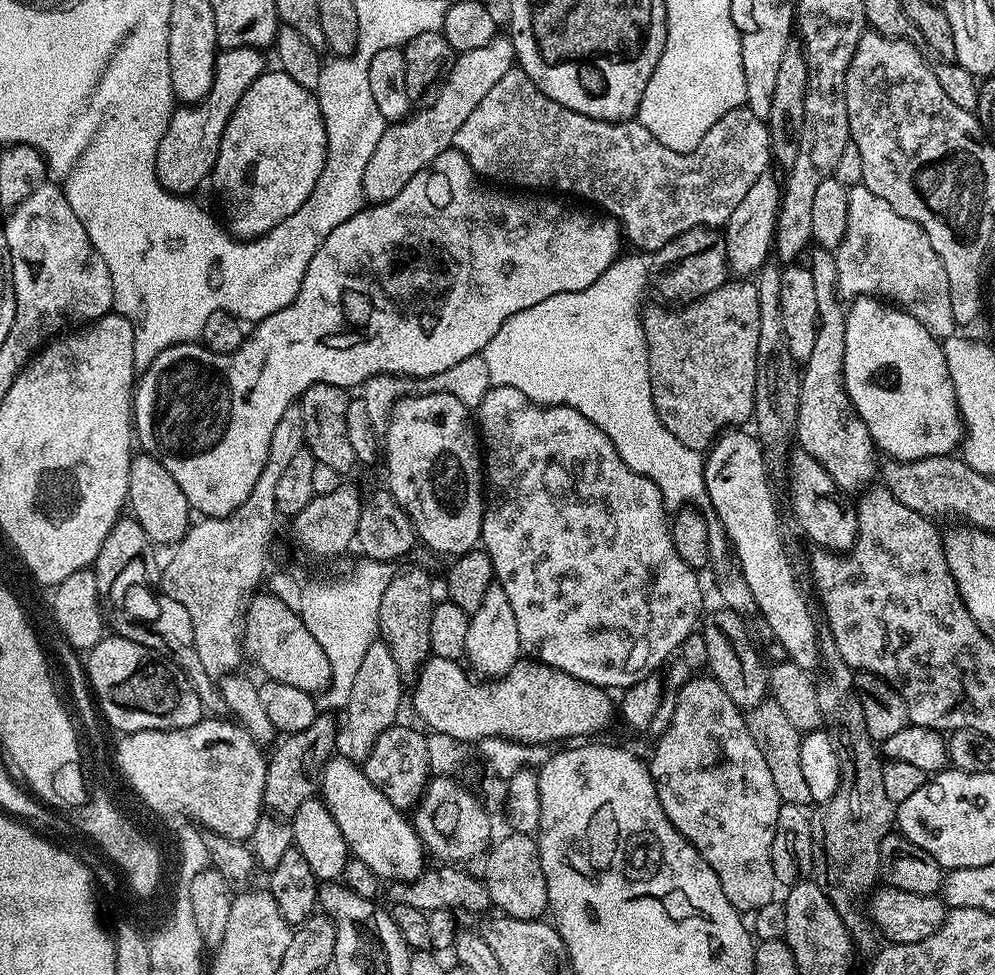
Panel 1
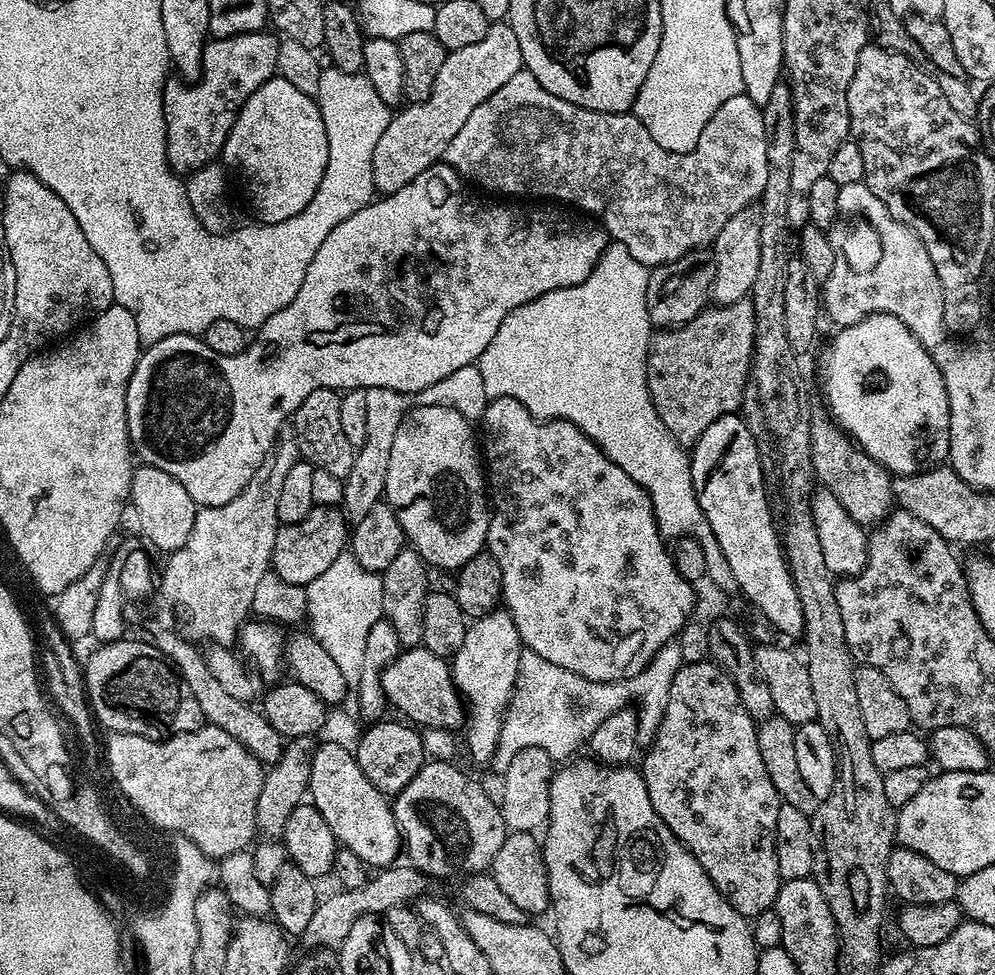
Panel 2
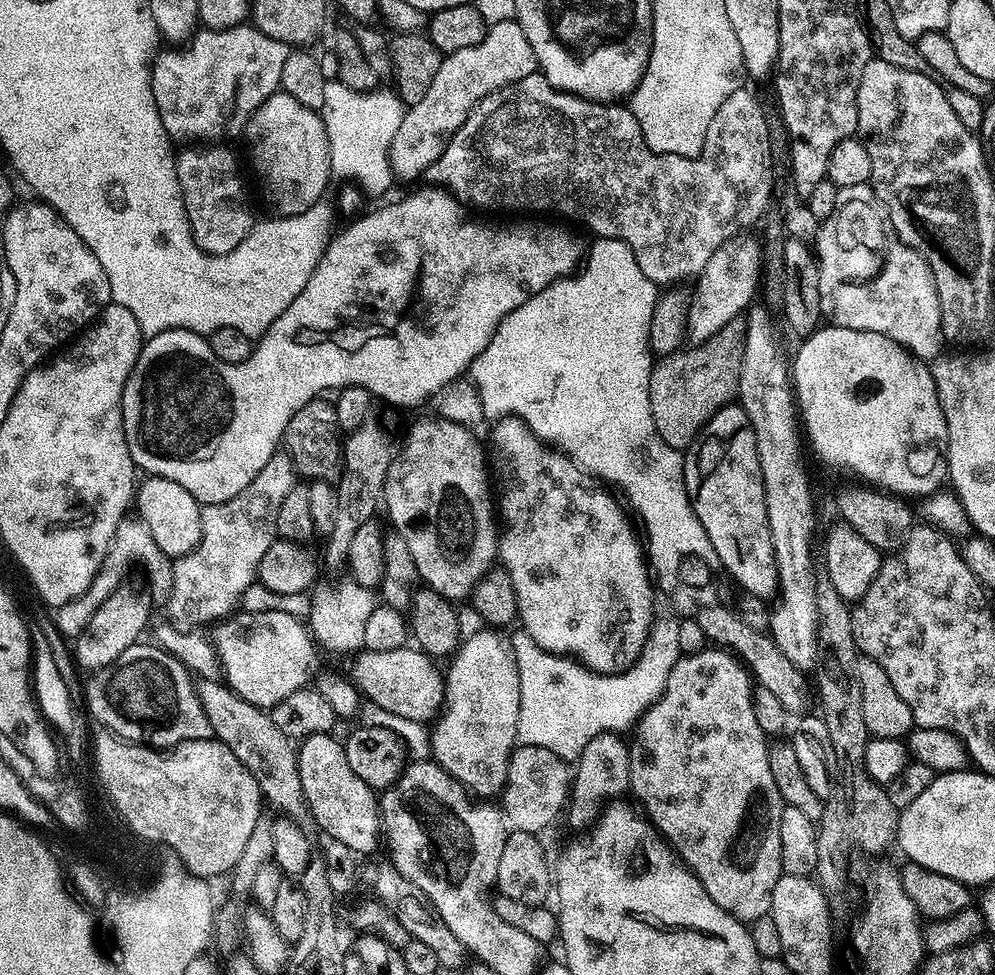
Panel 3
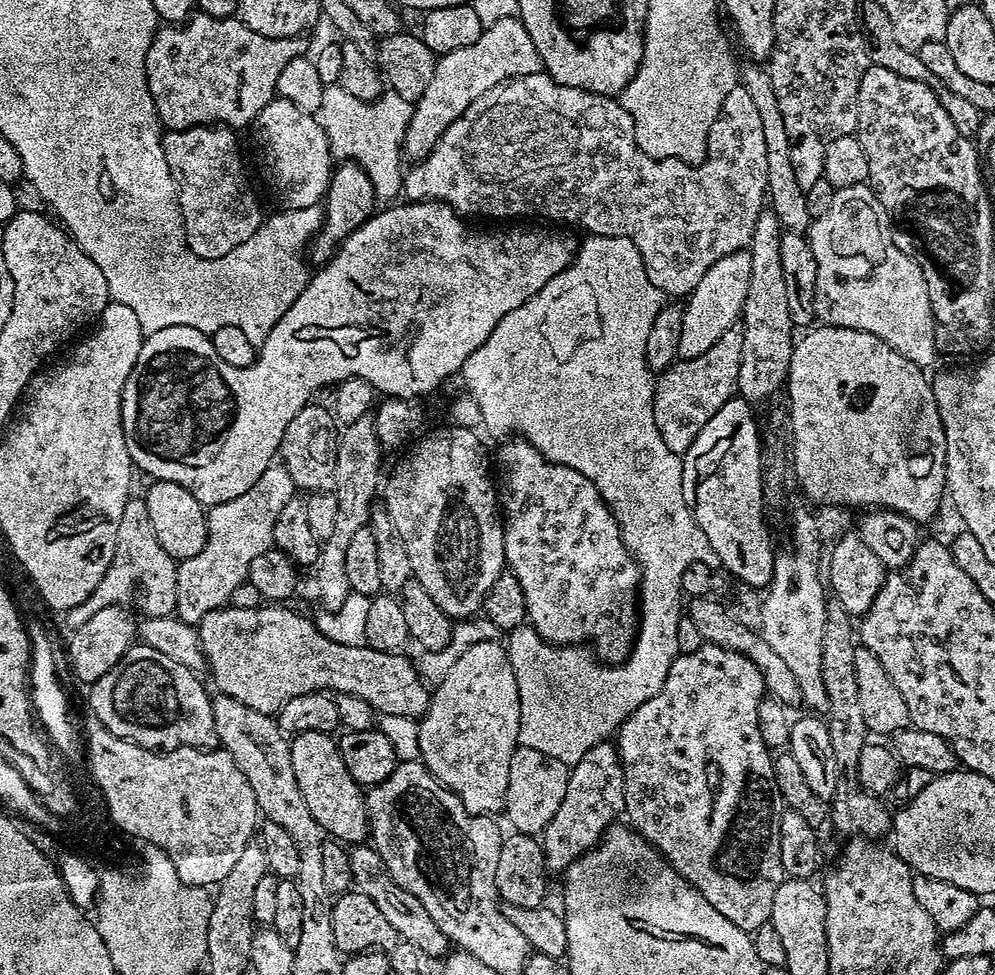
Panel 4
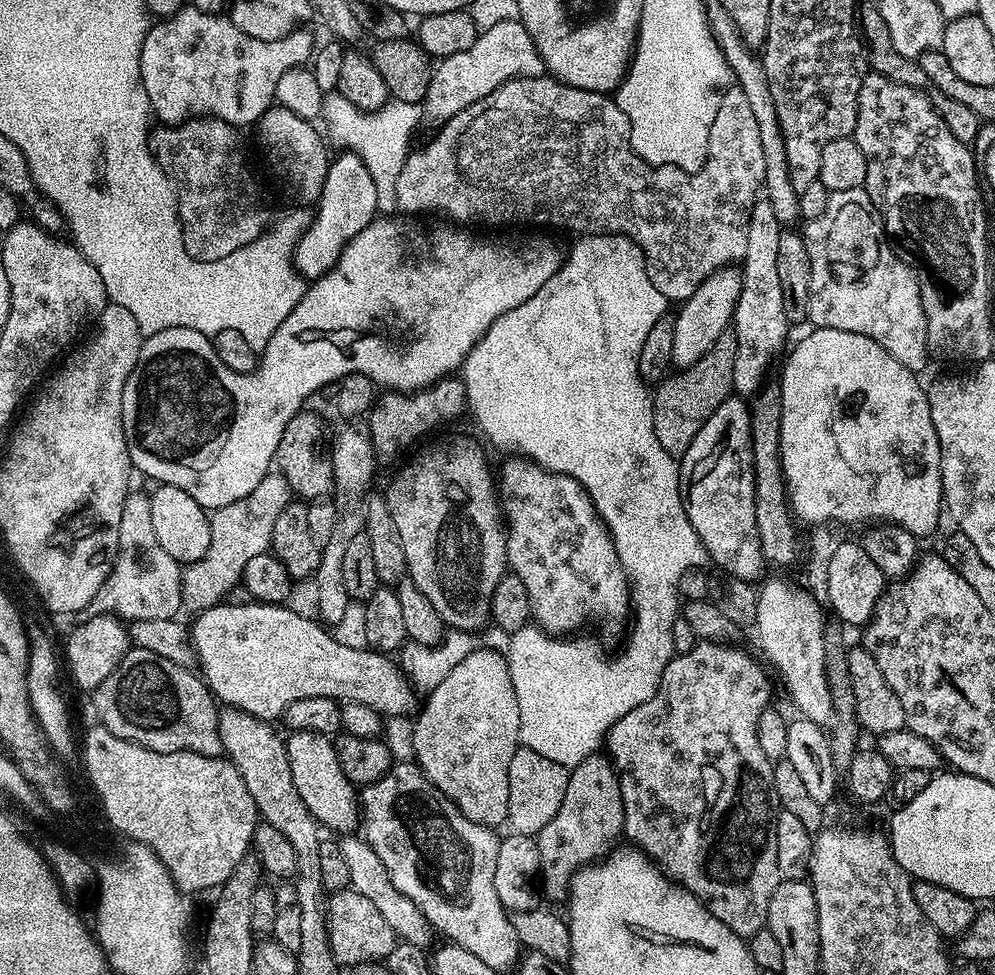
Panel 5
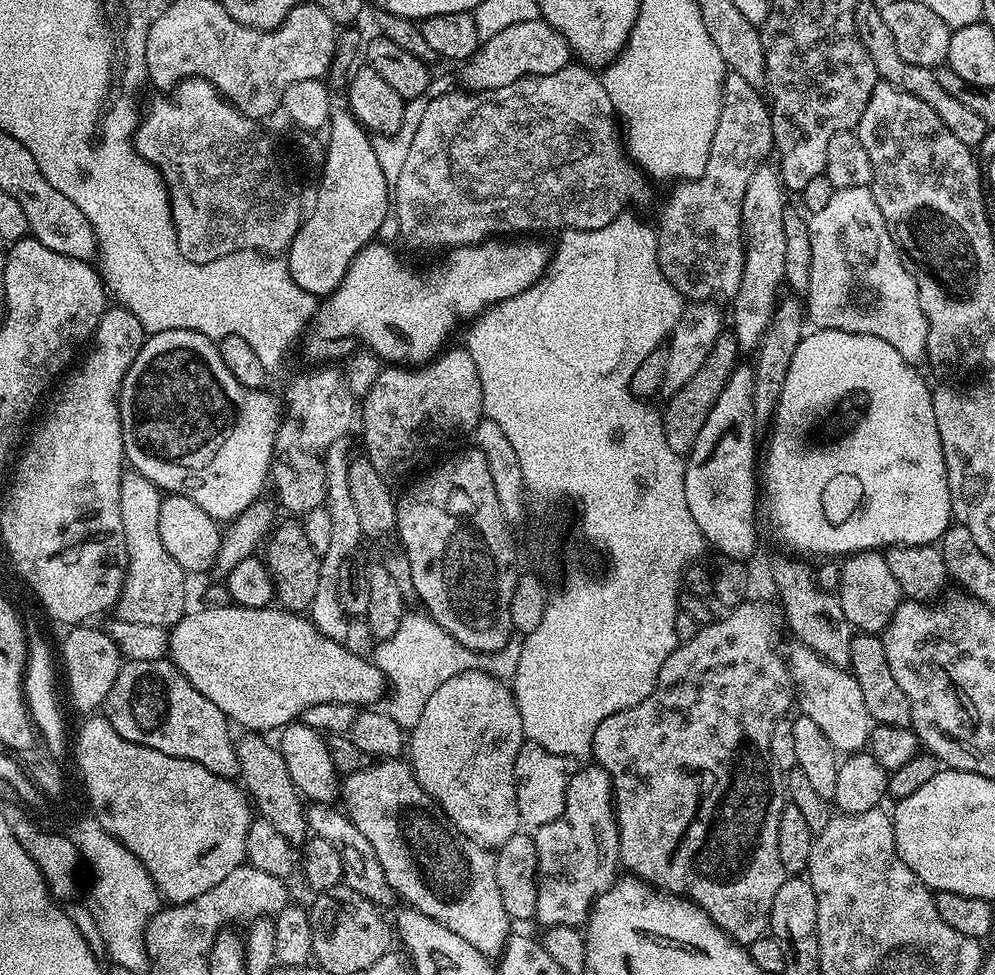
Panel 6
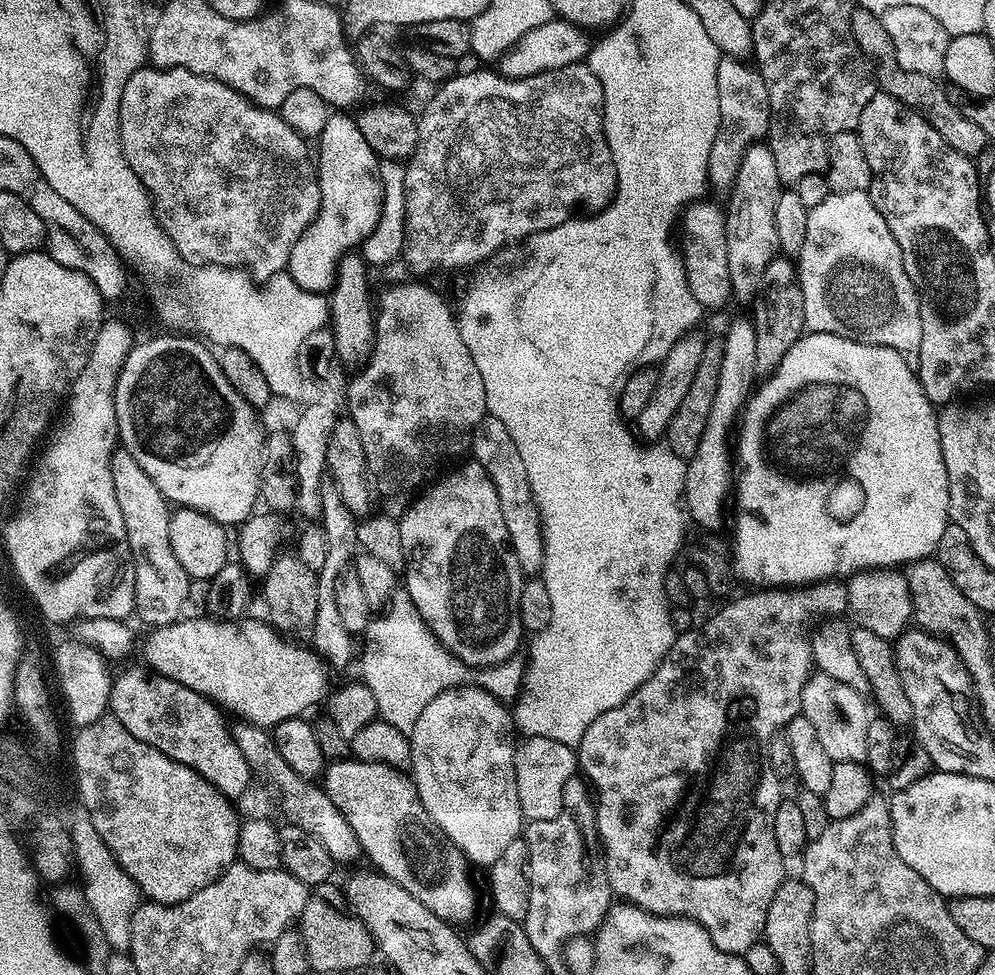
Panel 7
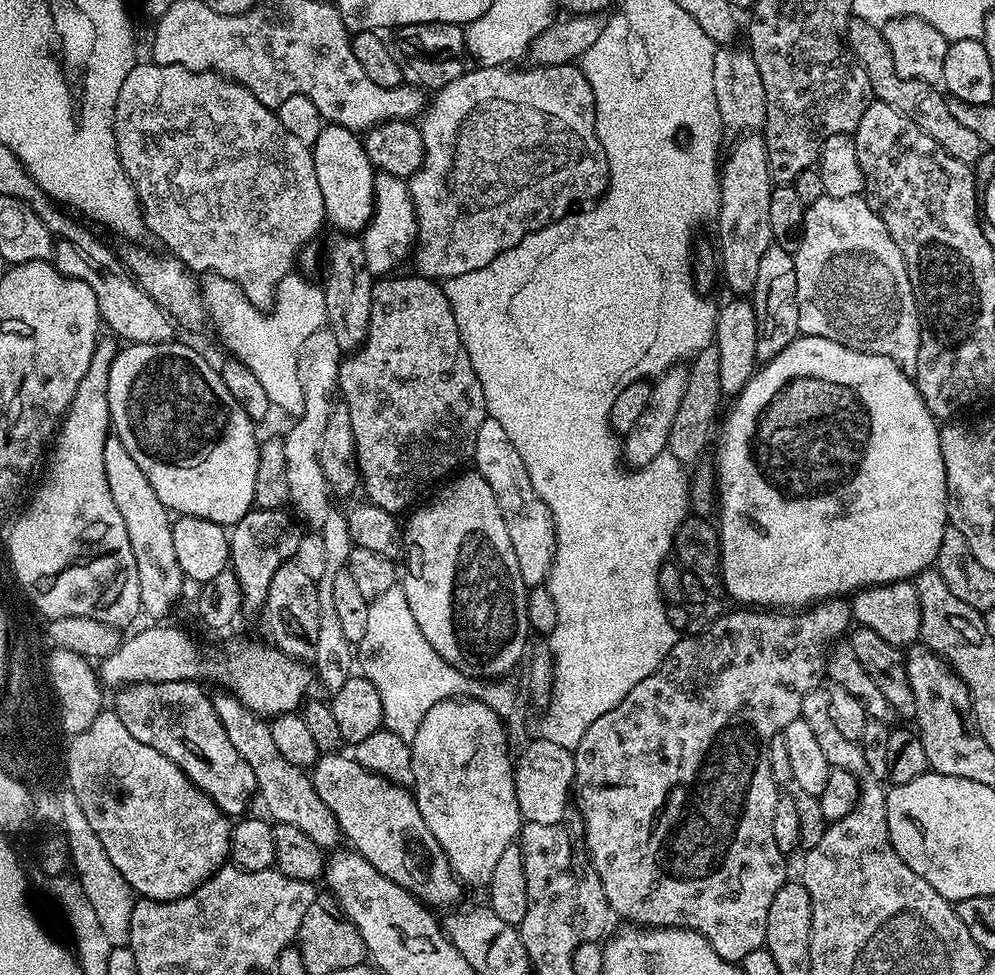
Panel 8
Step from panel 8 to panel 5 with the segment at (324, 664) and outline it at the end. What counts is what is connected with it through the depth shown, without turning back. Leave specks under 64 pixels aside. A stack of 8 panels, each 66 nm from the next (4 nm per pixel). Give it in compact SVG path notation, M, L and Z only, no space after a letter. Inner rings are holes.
M348 422L344 429L336 436L336 441L331 441L330 455L332 458L332 483L334 485L334 499L336 502L336 521L334 522L334 534L330 534L330 542L320 554L320 565L314 577L316 583L316 608L320 611L319 619L325 625L335 626L342 622L342 617L346 614L346 606L350 603L350 598L346 594L346 586L342 586L342 557L346 554L346 546L358 534L364 530L364 505L366 497L369 495L368 486L372 482L372 475L376 472L378 457L375 450L370 446L370 432L367 427L359 428L359 423Z

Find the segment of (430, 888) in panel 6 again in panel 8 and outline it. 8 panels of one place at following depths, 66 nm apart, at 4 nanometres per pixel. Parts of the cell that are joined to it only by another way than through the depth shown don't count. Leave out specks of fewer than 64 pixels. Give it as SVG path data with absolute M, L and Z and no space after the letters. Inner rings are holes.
M324 754L310 769L312 788L326 802L326 810L334 814L343 839L349 840L351 847L365 856L383 876L390 878L398 886L411 892L425 905L452 904L460 896L462 885L452 872L448 857L430 839L428 827L418 810L413 793L407 787L394 784L382 776L367 772L348 754Z

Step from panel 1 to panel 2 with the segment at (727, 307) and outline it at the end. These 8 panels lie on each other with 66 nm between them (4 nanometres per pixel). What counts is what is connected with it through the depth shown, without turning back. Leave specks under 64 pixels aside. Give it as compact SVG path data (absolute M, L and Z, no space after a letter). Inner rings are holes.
M751 299L709 306L690 322L660 330L648 349L648 389L662 426L681 446L691 446L718 418L741 411L756 351Z

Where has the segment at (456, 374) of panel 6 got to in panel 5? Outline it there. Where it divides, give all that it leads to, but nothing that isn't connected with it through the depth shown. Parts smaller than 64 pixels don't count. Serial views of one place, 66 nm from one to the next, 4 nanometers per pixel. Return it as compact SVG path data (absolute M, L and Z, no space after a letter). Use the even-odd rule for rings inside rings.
M445 378L435 384L415 391L388 390L377 399L370 409L370 446L377 457L396 456L407 448L412 448L427 432L435 430L439 424L448 424L460 415L465 415L468 394L463 379Z

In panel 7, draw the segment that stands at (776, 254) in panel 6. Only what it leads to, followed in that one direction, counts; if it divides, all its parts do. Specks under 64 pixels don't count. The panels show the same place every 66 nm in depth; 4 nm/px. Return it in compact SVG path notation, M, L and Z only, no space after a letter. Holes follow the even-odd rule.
M767 143L753 144L744 155L736 179L730 186L732 198L726 203L724 218L726 256L730 258L730 280L737 301L751 301L763 289L766 268L772 260L777 259L780 252L778 230L774 226L774 206L778 206L781 191L778 170L774 166L774 154Z

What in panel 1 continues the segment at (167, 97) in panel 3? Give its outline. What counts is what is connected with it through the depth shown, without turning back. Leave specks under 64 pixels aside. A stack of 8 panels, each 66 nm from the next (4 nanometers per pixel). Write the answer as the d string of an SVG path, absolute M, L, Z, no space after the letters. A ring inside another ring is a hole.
M225 48L217 51L210 94L206 94L206 98L197 104L186 104L173 111L166 134L162 134L162 142L158 142L156 159L158 182L162 182L166 191L192 194L207 176L209 179L215 173L226 122L230 122L230 114L234 114L234 106L238 106L242 94L250 90L250 82L266 71L264 56L265 53L258 48Z

